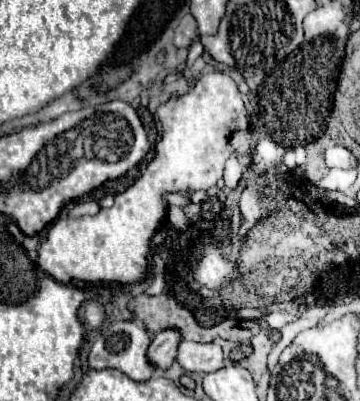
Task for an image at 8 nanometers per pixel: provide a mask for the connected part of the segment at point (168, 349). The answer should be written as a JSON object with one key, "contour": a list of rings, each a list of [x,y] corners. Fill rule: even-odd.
{"contour":[[[165,328],[153,334],[153,342],[149,346],[149,360],[157,368],[169,368],[177,358],[177,346],[181,342],[181,332],[177,328]]]}

